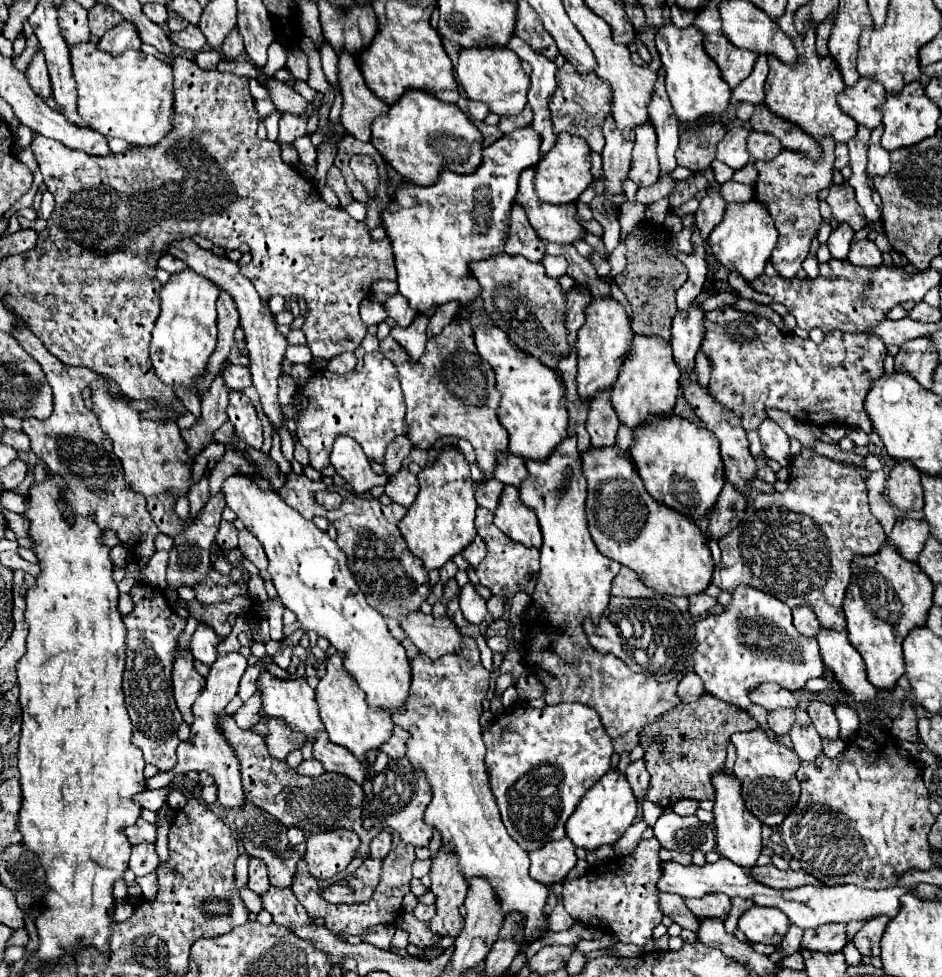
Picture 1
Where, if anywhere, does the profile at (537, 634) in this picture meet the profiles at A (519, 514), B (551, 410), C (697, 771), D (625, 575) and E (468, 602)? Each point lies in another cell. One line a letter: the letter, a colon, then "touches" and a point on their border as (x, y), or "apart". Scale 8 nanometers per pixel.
A: touches (535, 516)
B: touches (550, 452)
C: touches (655, 720)
D: touches (612, 581)
E: apart

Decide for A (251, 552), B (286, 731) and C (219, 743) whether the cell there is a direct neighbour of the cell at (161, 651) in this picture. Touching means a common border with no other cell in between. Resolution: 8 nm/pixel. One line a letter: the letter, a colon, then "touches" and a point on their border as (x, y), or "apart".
A: apart
B: apart
C: touches (176, 759)

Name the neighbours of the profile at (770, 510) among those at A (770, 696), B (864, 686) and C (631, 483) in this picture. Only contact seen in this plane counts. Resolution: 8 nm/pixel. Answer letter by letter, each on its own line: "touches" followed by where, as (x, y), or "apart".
A: apart
B: touches (832, 629)
C: touches (711, 573)

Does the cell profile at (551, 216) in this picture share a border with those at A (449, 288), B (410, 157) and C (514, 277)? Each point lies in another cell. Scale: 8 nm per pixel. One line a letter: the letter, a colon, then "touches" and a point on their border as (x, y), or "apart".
A: touches (518, 180)
B: apart
C: apart

